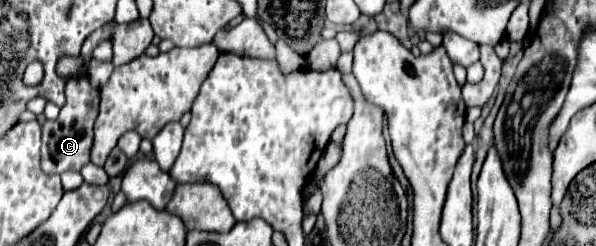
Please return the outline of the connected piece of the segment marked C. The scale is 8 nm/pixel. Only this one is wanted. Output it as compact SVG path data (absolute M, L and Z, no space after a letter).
M86 75L70 77L66 81L66 105L60 109L56 121L42 125L42 171L60 175L64 171L80 171L90 161L90 147L94 141L94 121L98 115L100 91L90 85Z

